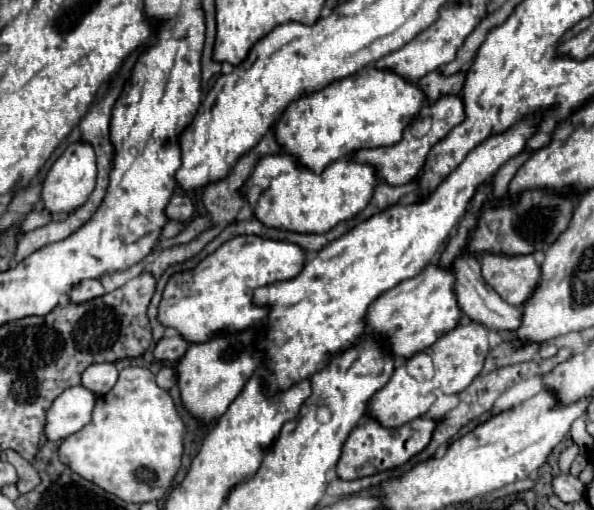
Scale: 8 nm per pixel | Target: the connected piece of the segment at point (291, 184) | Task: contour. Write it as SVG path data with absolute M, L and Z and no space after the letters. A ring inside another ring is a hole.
M280 152L260 158L252 176L244 184L246 200L254 206L254 216L264 226L274 226L292 232L324 234L342 220L350 220L362 212L374 196L378 170L372 164L340 158L332 162L320 176L298 162L296 156Z

